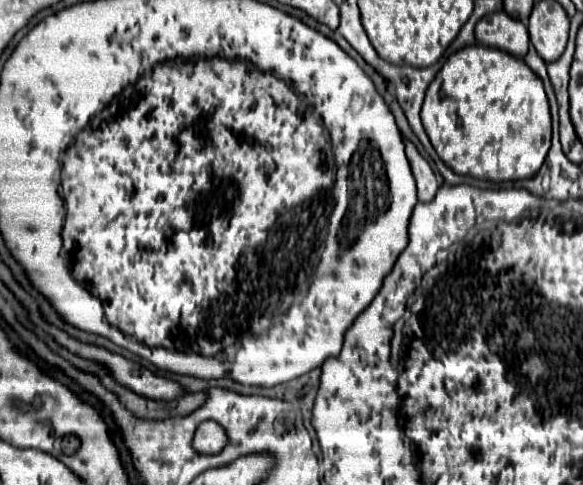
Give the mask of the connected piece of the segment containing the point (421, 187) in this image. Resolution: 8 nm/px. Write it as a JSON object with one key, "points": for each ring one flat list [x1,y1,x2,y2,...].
{"points":[[405,141,407,145,407,157,413,169,413,175,417,179,417,193,419,193,419,201,431,201,437,193,437,181,435,175,429,167,429,163,419,155,419,151,415,149,415,145,411,141]]}

